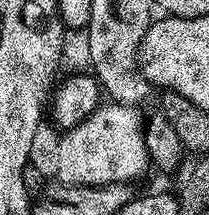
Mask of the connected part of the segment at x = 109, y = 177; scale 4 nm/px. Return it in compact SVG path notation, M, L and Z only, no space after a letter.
M106 102L95 108L94 113L81 120L76 127L69 129L59 139L56 150L57 179L69 186L99 186L134 182L137 176L144 175L151 158L145 144L144 117L137 111L137 107L129 104Z

